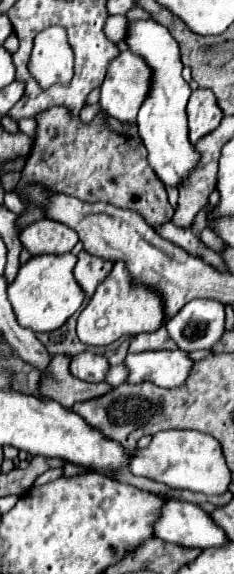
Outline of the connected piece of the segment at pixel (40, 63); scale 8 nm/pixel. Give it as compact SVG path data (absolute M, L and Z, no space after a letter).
M50 26L36 36L28 70L32 78L40 84L40 88L70 84L74 76L74 52L70 48L64 28Z

